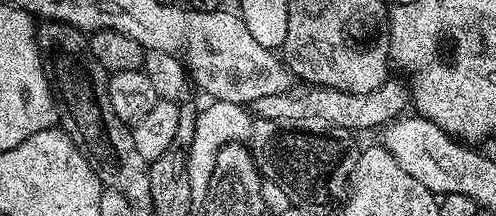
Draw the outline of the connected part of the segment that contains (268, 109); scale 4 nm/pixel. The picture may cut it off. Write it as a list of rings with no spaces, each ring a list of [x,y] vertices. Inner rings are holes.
[[[389,78],[377,90],[362,96],[352,92],[342,92],[336,88],[324,88],[311,86],[300,96],[291,92],[281,94],[268,94],[266,98],[257,98],[257,102],[249,105],[250,111],[258,119],[280,122],[299,122],[295,120],[307,120],[306,127],[311,130],[350,130],[358,134],[362,128],[382,129],[392,120],[400,119],[409,108],[409,88],[395,78]]]

